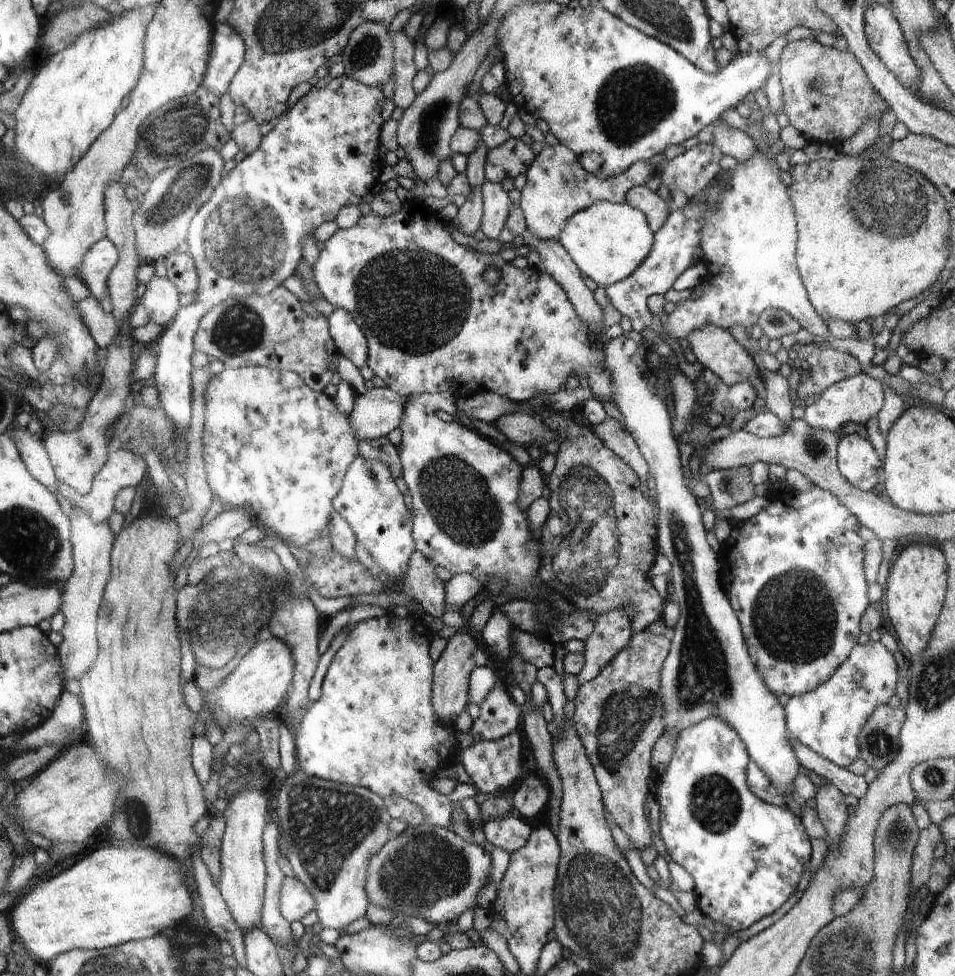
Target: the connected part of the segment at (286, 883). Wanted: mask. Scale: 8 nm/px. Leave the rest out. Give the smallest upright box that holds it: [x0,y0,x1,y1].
[280,877,317,927]

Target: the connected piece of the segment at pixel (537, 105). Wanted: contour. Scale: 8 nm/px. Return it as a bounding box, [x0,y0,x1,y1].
[496,1,772,180]

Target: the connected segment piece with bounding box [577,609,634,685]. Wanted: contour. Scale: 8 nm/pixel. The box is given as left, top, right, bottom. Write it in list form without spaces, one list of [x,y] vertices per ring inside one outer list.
[[[624,609],[597,615],[594,631],[585,640],[585,649],[582,652],[585,663],[577,674],[579,684],[596,678],[602,668],[628,646],[633,633],[631,620]]]

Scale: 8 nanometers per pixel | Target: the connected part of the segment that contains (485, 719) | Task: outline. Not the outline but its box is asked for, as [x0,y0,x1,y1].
[471,680,522,741]

